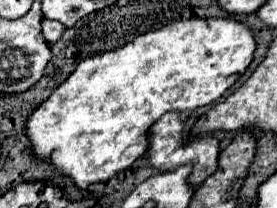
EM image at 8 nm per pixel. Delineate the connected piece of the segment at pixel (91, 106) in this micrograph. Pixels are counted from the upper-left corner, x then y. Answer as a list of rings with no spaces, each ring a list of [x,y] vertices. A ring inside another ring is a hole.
[[[189,18],[189,20],[171,22],[171,24],[163,26],[161,30],[151,30],[151,32],[135,38],[131,44],[125,44],[123,48],[117,48],[117,50],[111,50],[111,52],[105,52],[105,54],[99,54],[99,56],[85,58],[85,60],[81,60],[77,64],[73,74],[59,88],[55,88],[53,94],[29,116],[29,120],[27,120],[27,136],[33,142],[33,154],[39,156],[39,158],[45,158],[49,164],[59,168],[63,174],[71,176],[73,182],[79,188],[87,188],[89,184],[95,184],[95,182],[107,182],[113,174],[129,168],[137,158],[141,158],[145,154],[145,150],[149,148],[151,124],[155,124],[165,112],[191,112],[195,108],[201,108],[205,104],[211,104],[211,102],[219,100],[239,80],[239,76],[245,74],[245,70],[253,62],[255,48],[257,48],[257,42],[255,42],[253,30],[247,24],[239,22],[239,20],[233,20],[233,18],[209,18],[209,20],[205,20],[205,18]]]

